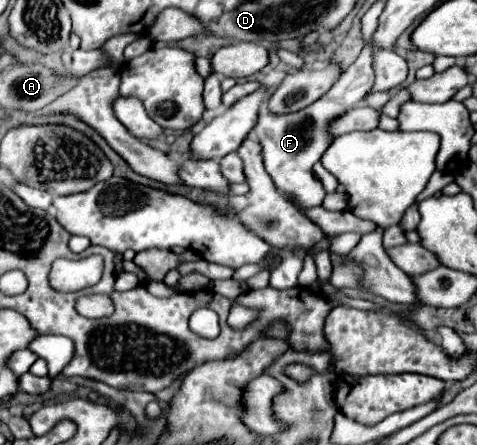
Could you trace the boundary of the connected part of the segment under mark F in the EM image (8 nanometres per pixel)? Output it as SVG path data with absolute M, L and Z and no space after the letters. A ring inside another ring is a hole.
M364 47L360 57L340 75L340 79L334 83L334 87L320 97L316 103L310 107L290 113L290 115L272 115L268 111L260 113L260 121L256 125L256 137L262 145L262 155L264 155L264 167L268 175L272 177L276 189L280 193L290 195L290 201L306 213L312 207L320 207L326 193L320 181L316 179L312 167L316 161L320 161L322 153L330 145L330 135L328 135L328 123L342 115L344 111L352 109L356 103L364 99L364 95L372 89L374 85L374 71L372 71L372 49Z

